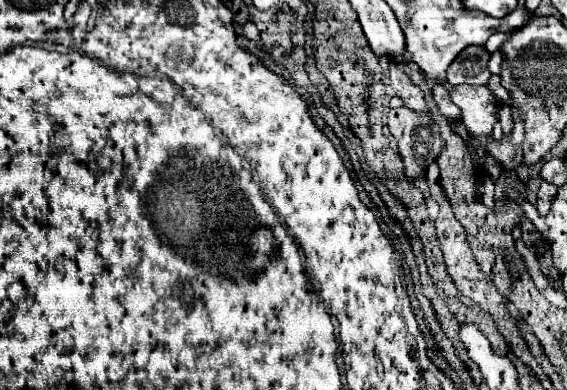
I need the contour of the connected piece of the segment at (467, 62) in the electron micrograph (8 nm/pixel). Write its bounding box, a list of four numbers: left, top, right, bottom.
[447,45,491,85]

